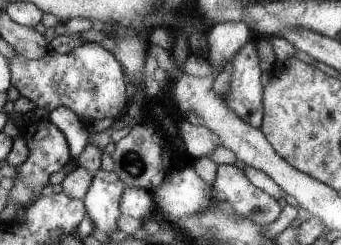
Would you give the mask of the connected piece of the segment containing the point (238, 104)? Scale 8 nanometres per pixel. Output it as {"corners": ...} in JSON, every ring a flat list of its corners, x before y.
{"corners":[[251,39,231,59,233,75,231,91,224,101,250,125,259,128,262,121,262,72,260,59]]}

